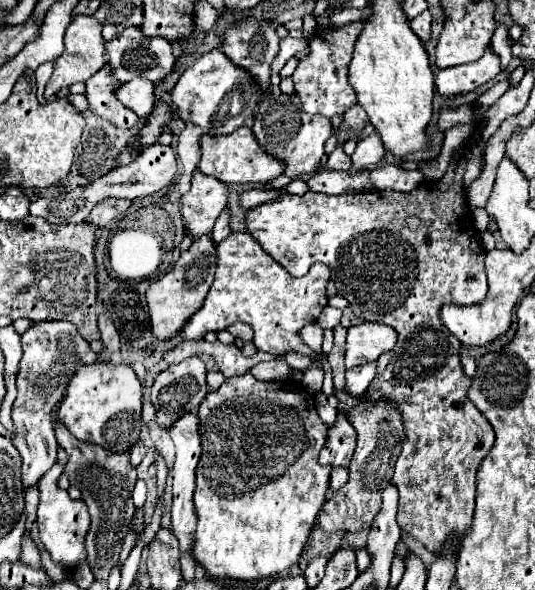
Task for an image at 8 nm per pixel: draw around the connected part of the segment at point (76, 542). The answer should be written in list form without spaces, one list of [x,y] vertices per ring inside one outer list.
[[[57,462],[39,482],[39,492],[41,492],[41,500],[39,500],[39,508],[37,508],[37,526],[39,526],[39,536],[43,546],[47,548],[47,552],[51,554],[53,562],[63,564],[65,572],[73,574],[75,566],[79,562],[85,562],[87,558],[87,550],[85,550],[85,536],[89,532],[89,512],[85,508],[85,504],[81,500],[73,500],[67,490],[61,490],[57,486],[57,478],[61,476],[63,466]]]

